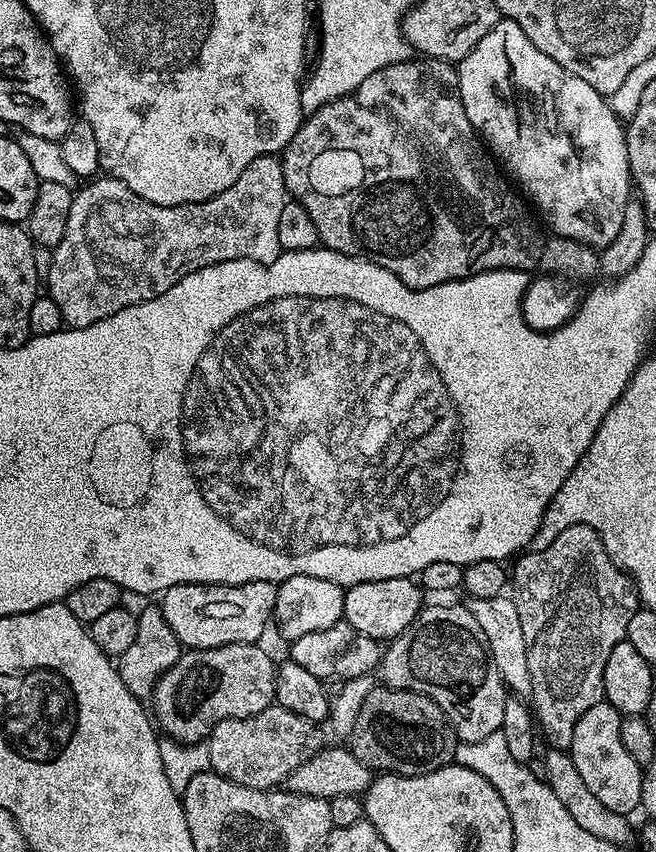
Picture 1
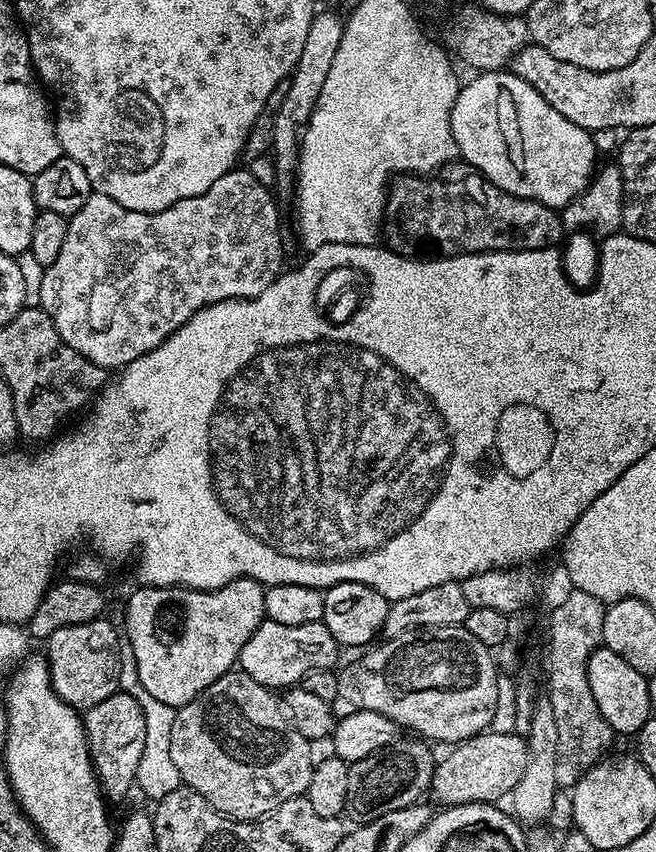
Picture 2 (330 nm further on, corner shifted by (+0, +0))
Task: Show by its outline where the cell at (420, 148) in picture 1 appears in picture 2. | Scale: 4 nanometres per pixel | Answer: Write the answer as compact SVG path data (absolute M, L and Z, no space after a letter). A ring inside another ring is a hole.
M463 162L445 164L427 178L416 174L401 175L389 187L388 198L384 201L382 232L386 240L388 236L386 244L391 251L398 256L413 258L462 256L465 252L525 252L559 245L566 236L564 222L557 209L504 192L478 169Z

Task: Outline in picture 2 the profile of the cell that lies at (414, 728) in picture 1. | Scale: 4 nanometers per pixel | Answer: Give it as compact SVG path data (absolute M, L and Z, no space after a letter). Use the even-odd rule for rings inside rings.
M398 738L393 744L388 744L382 750L378 750L374 754L370 754L366 758L362 758L358 762L349 764L350 770L350 790L348 791L347 815L353 816L356 822L360 824L368 824L372 820L382 818L382 814L394 814L394 810L402 810L408 808L411 804L417 803L421 799L420 796L429 791L432 776L437 768L437 757L432 757L432 752L427 748L429 745L420 738L408 738L412 740L404 740Z

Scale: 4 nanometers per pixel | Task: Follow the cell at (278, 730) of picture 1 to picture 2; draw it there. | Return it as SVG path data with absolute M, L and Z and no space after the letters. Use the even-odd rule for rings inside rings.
M239 670L227 672L222 678L218 678L210 686L206 686L206 690L199 692L193 700L186 702L186 706L176 709L174 726L170 730L170 758L174 758L174 766L178 766L181 781L198 794L202 794L202 798L206 798L206 802L210 802L210 806L215 812L220 812L231 820L259 820L261 816L267 816L269 812L282 806L282 802L303 797L310 786L310 774L314 763L312 748L313 745L310 741L302 734L298 734L298 730L289 720L281 697L273 689L254 682L254 678L250 678L245 672Z

